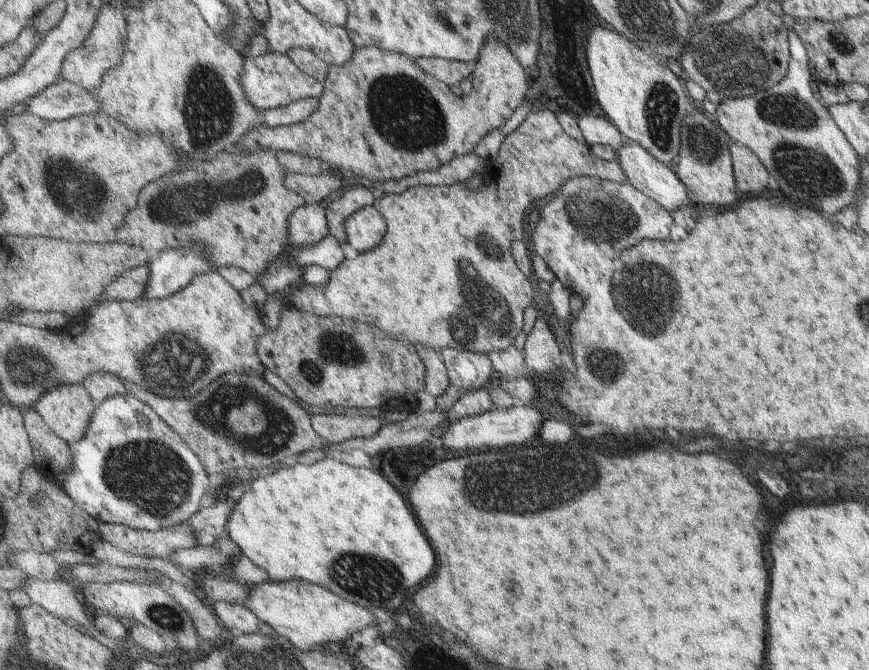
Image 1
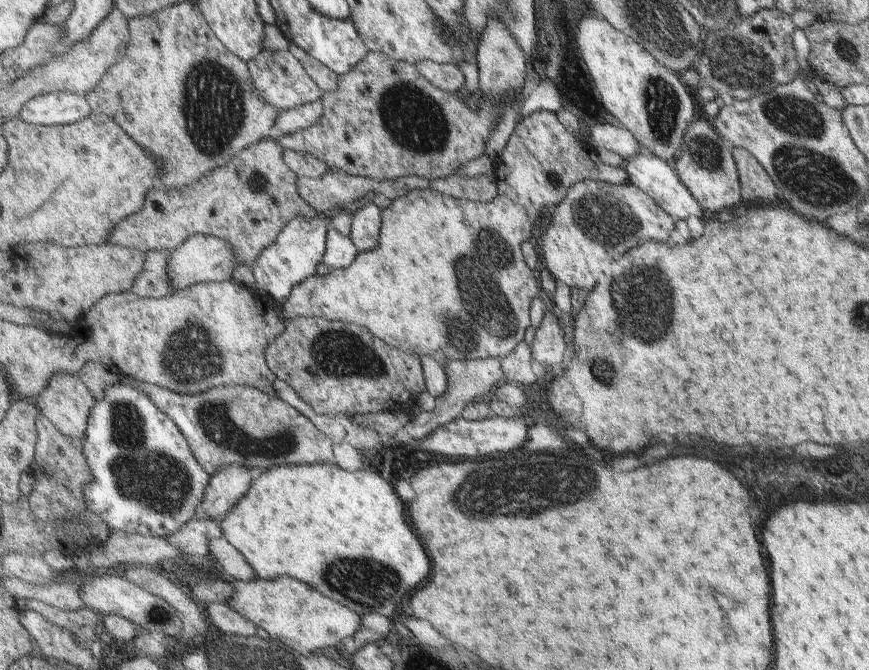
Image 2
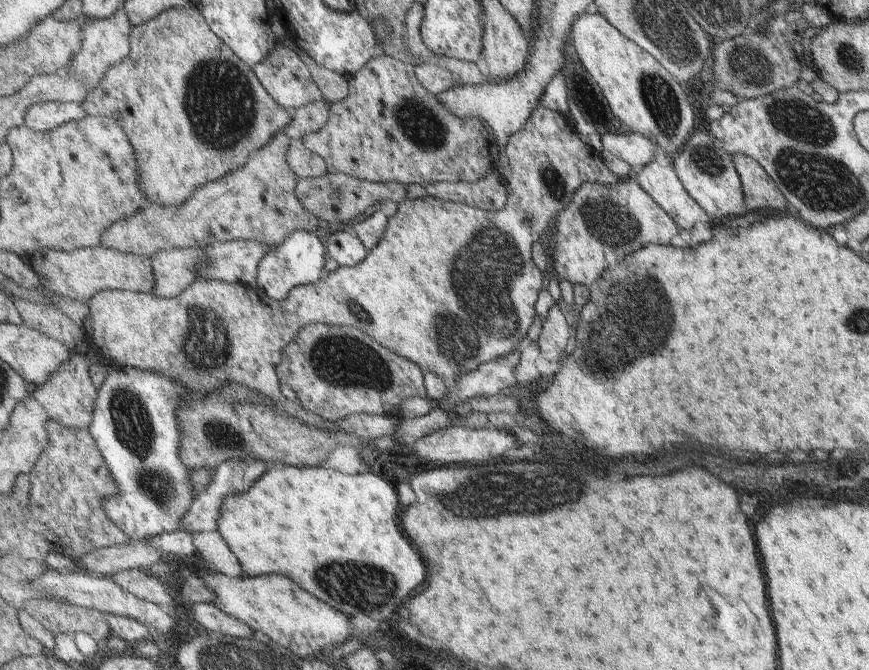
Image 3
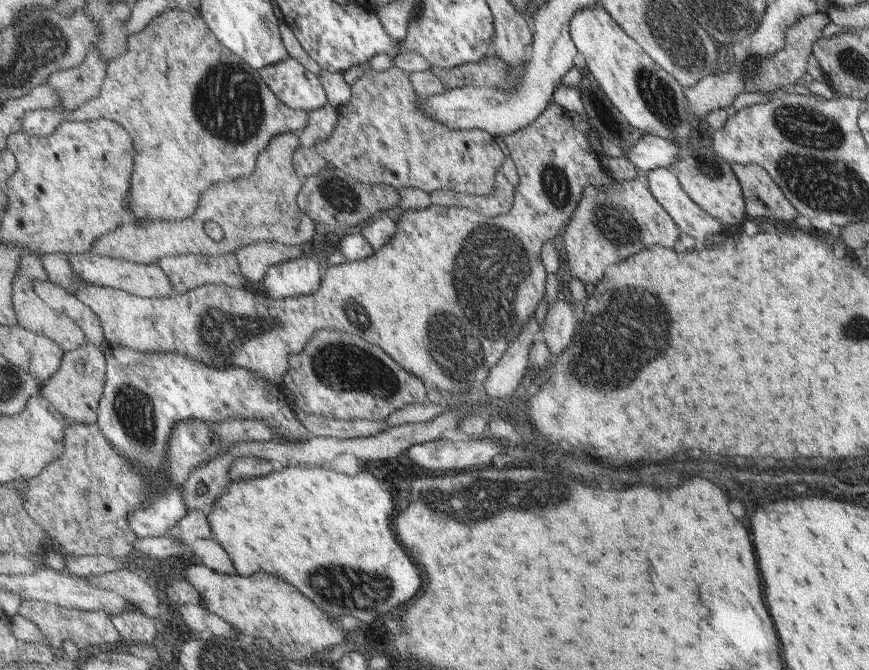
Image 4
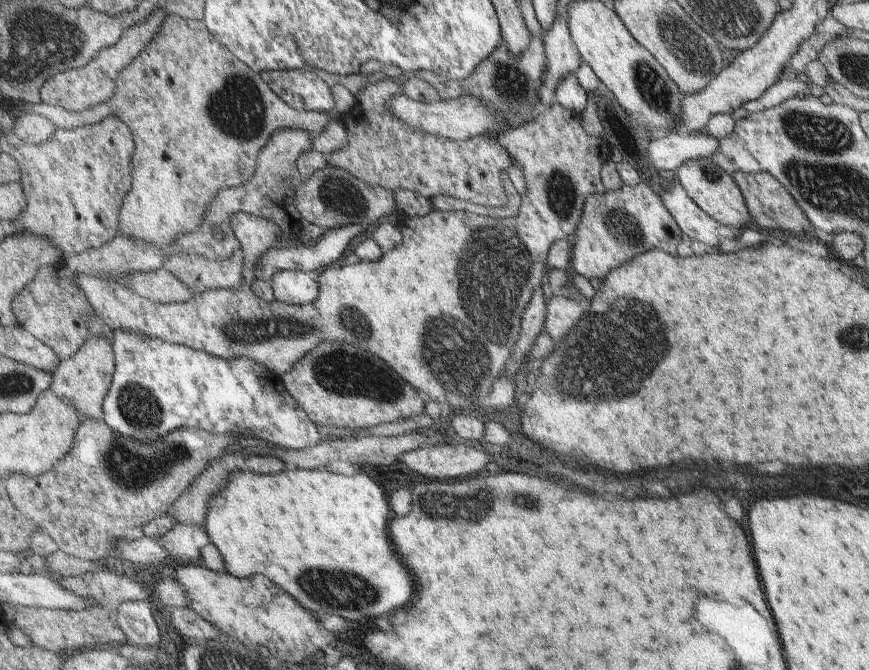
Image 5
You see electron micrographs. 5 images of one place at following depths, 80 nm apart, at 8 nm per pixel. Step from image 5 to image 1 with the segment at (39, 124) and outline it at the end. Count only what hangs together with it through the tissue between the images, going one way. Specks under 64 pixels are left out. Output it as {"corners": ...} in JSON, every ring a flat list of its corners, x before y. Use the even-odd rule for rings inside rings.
{"corners":[[63,78,27,100,21,110,39,119,67,121,85,114,95,114,99,105,94,98,94,90,80,88]]}

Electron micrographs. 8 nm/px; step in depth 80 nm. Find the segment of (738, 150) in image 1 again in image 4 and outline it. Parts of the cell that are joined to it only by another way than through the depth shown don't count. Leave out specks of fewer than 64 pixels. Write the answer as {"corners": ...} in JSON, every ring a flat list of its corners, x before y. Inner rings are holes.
{"corners":[[753,164,731,167,744,190,745,210,750,219,767,218,769,222,779,220,789,227,794,225,798,212,766,170]]}

